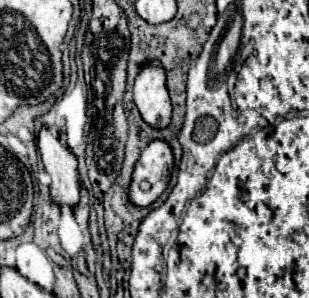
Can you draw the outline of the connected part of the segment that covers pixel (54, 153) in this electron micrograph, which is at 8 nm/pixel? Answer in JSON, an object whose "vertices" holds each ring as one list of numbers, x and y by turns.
{"vertices":[[41,126,39,136,37,136,37,148,43,160,43,166,47,174,51,176,51,200,61,204,65,202,67,206,75,206,79,202,79,178,77,178,77,156,73,154,71,148,65,146,63,138,57,134,57,130,49,126]]}

